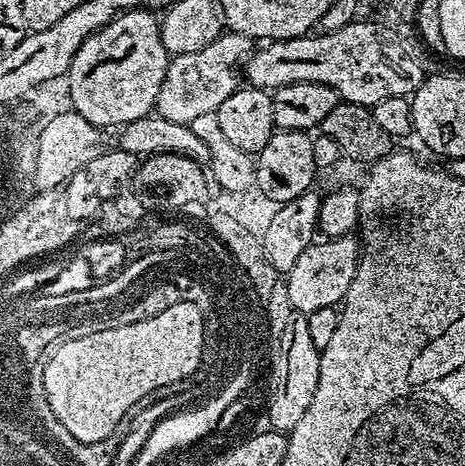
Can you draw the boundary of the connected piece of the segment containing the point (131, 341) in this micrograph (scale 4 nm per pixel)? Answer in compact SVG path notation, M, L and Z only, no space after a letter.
M182 300L178 304L174 304L174 308L166 308L164 312L158 312L158 316L150 316L146 320L138 320L134 324L126 324L125 326L111 326L110 328L106 328L106 332L94 332L86 336L64 340L64 343L56 351L53 352L52 350L47 355L46 361L43 364L46 400L49 401L50 408L54 410L58 420L64 422L66 428L72 430L78 441L88 442L89 440L95 440L97 443L104 444L111 439L108 437L119 428L120 420L123 418L124 413L131 406L135 405L134 407L137 407L142 402L140 400L144 396L144 390L146 393L152 394L162 386L172 386L175 382L182 381L183 378L184 381L191 379L194 368L200 365L201 360L203 360L202 313L199 312L194 303Z

